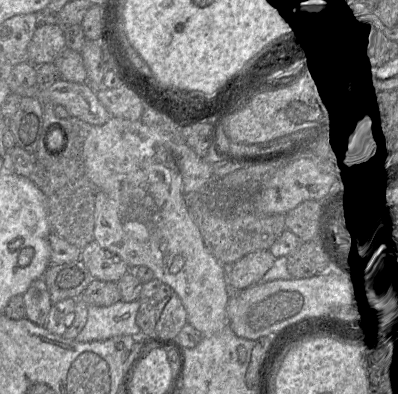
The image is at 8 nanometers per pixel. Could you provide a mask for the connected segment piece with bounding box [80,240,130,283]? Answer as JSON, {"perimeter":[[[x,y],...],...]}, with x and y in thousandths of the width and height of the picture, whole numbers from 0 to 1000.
{"perimeter":[[[229,612],[204,637],[204,655],[236,708],[291,716],[327,678],[302,655],[264,637],[241,612]]]}

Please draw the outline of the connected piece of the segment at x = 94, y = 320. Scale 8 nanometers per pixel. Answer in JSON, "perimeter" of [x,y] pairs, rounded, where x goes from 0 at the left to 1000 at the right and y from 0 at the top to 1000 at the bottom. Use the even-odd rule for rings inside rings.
{"perimeter":[[[302,761],[276,777],[221,774],[216,822],[186,863],[229,868],[302,850],[357,853],[342,820],[352,764]]]}

